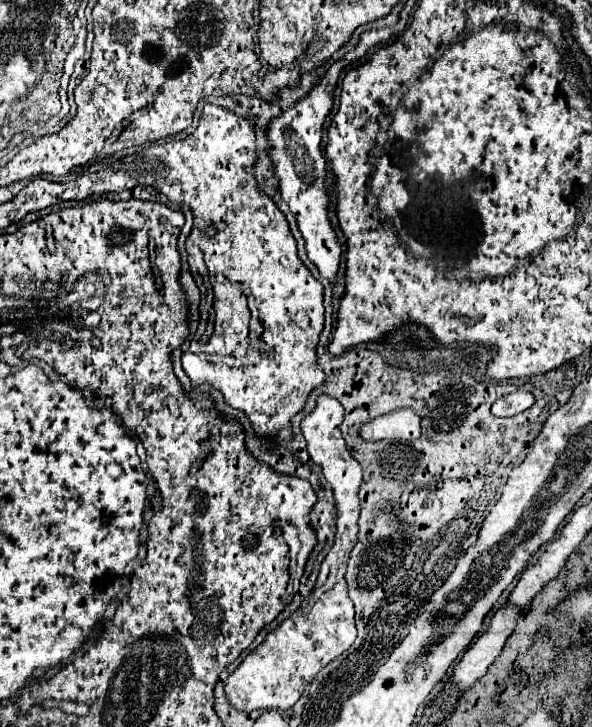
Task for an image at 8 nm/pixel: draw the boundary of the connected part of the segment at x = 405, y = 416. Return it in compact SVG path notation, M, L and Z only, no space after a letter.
M414 409L390 411L362 427L366 441L416 441L420 435L420 417Z

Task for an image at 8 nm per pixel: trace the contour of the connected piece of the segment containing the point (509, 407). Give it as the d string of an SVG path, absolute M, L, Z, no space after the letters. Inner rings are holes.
M518 389L510 395L496 399L496 403L492 405L492 413L496 417L514 417L518 413L528 411L532 405L534 405L534 395L526 389Z

